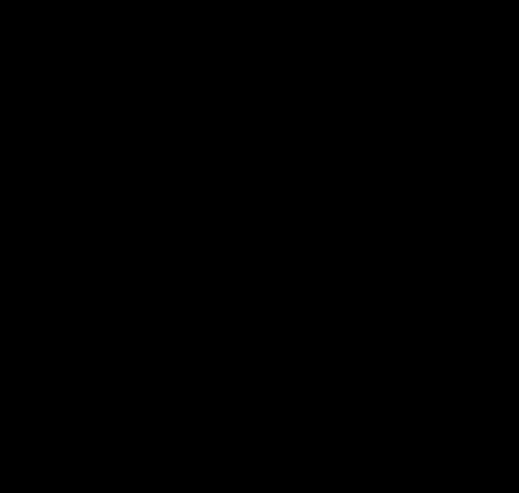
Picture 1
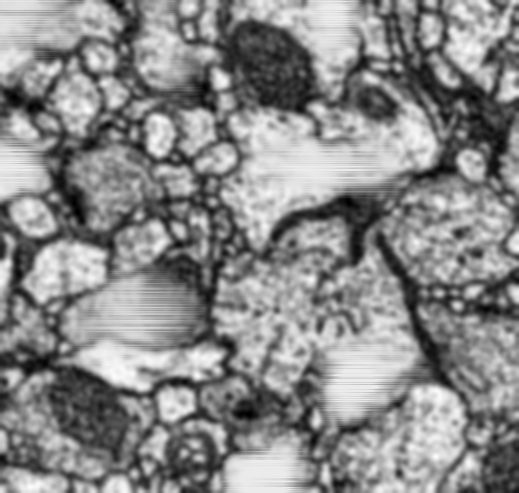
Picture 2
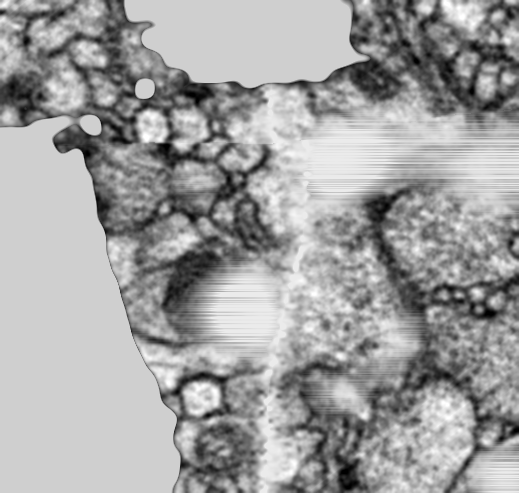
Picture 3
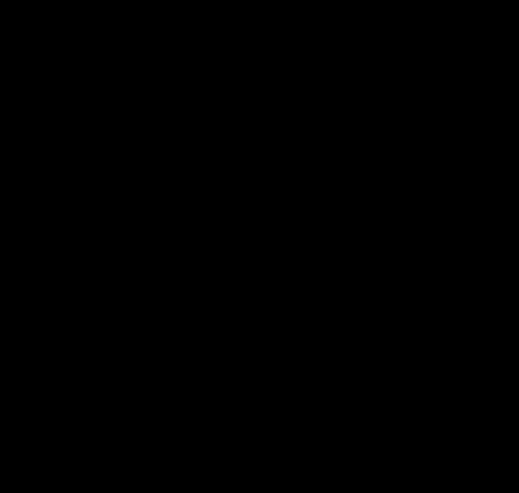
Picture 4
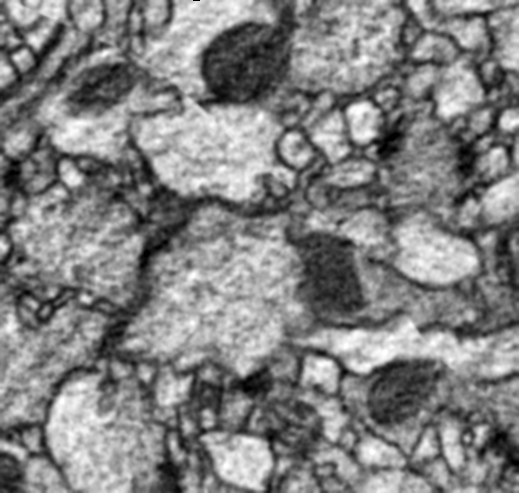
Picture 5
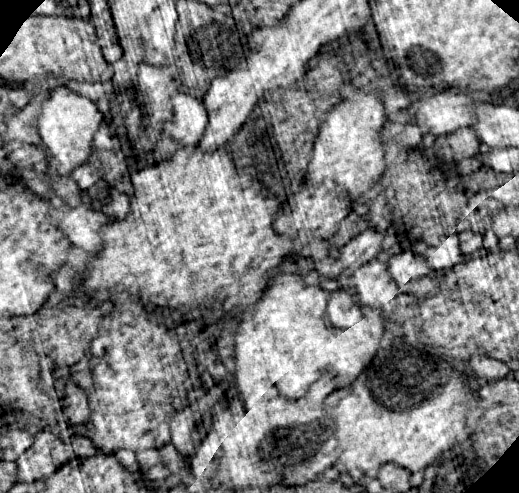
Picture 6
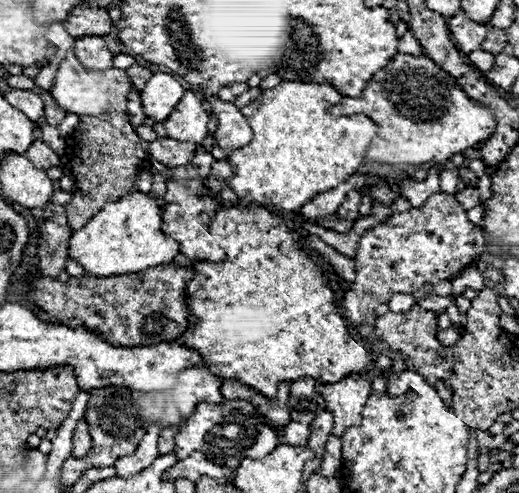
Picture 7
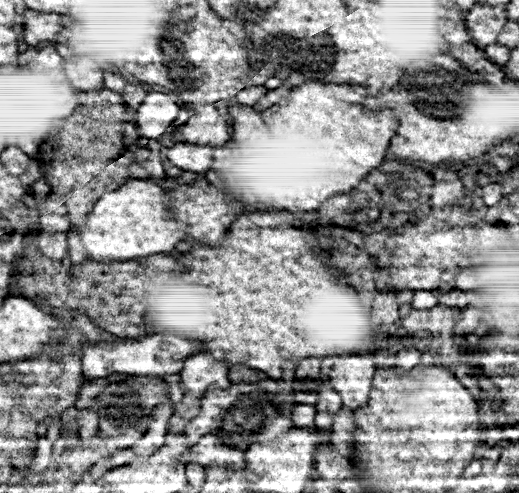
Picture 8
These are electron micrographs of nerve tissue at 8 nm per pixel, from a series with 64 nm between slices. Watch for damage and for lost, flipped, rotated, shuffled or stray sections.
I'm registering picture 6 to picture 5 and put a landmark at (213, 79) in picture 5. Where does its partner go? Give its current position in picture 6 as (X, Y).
(375, 387)

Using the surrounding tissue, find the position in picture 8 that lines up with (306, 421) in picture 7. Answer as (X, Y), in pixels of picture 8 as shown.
(313, 403)

